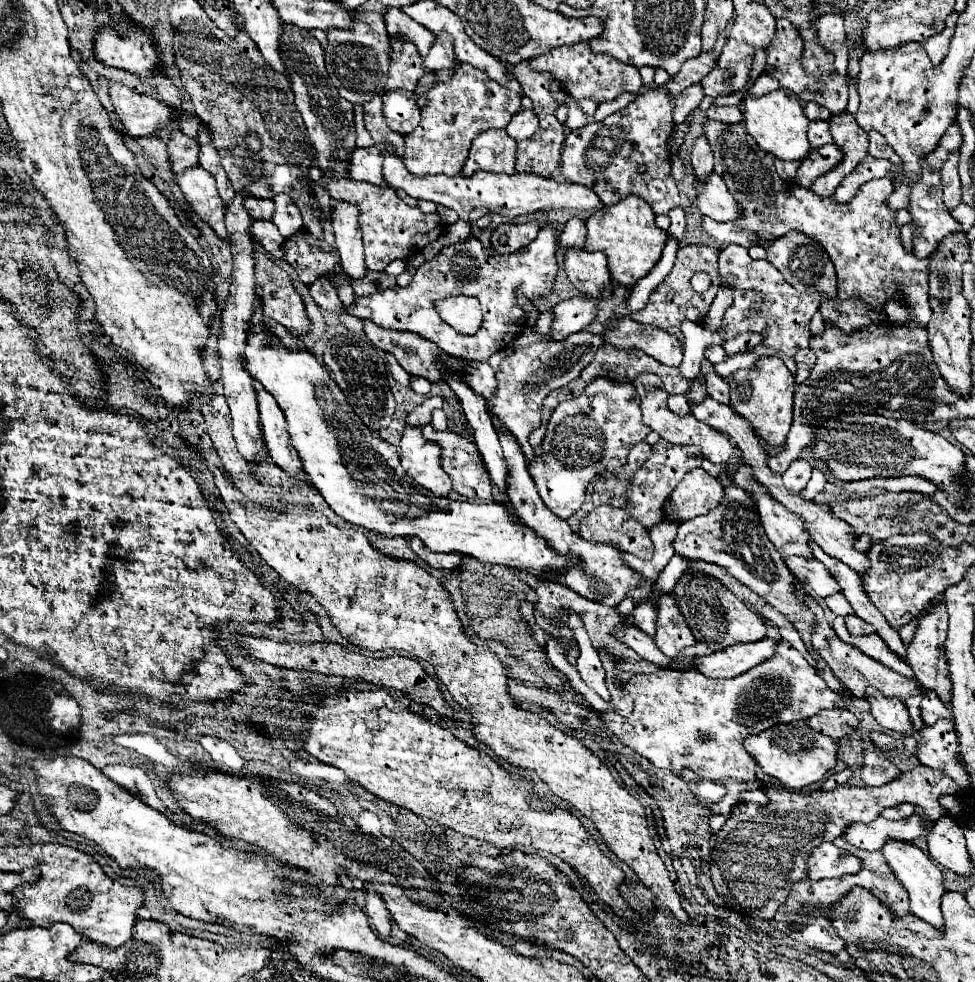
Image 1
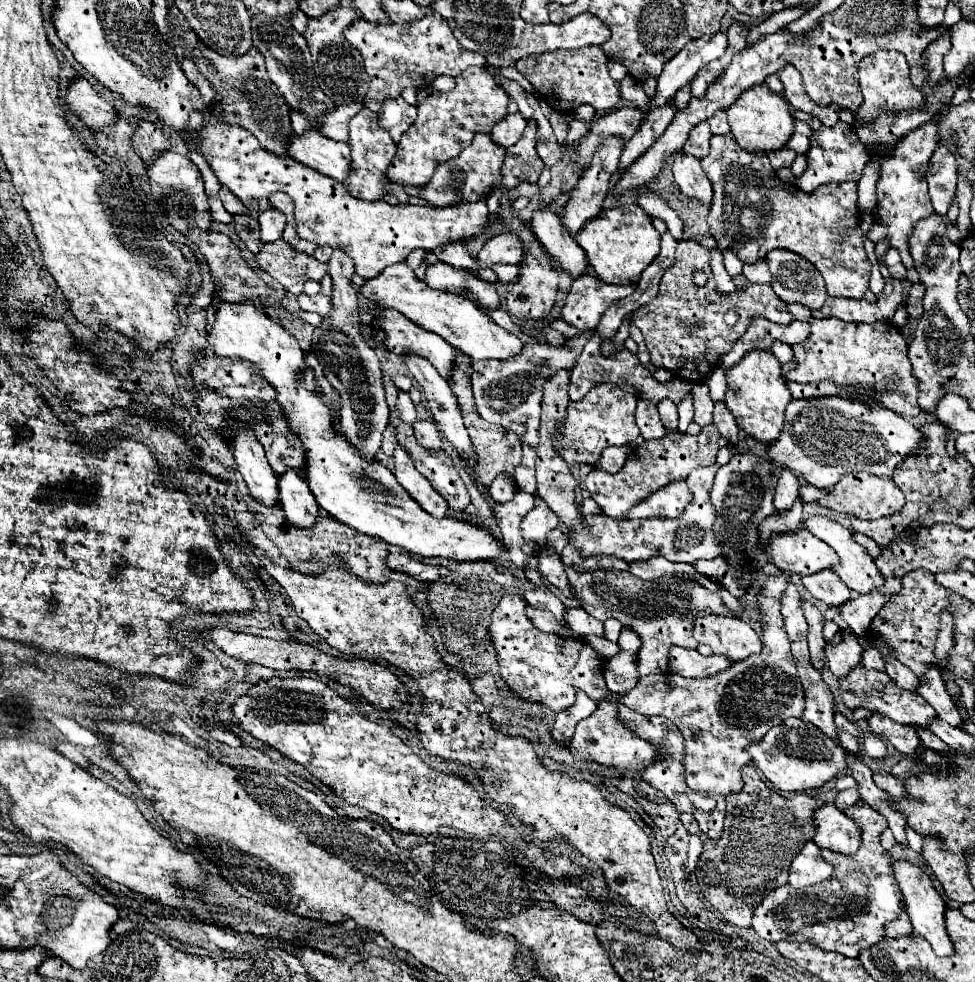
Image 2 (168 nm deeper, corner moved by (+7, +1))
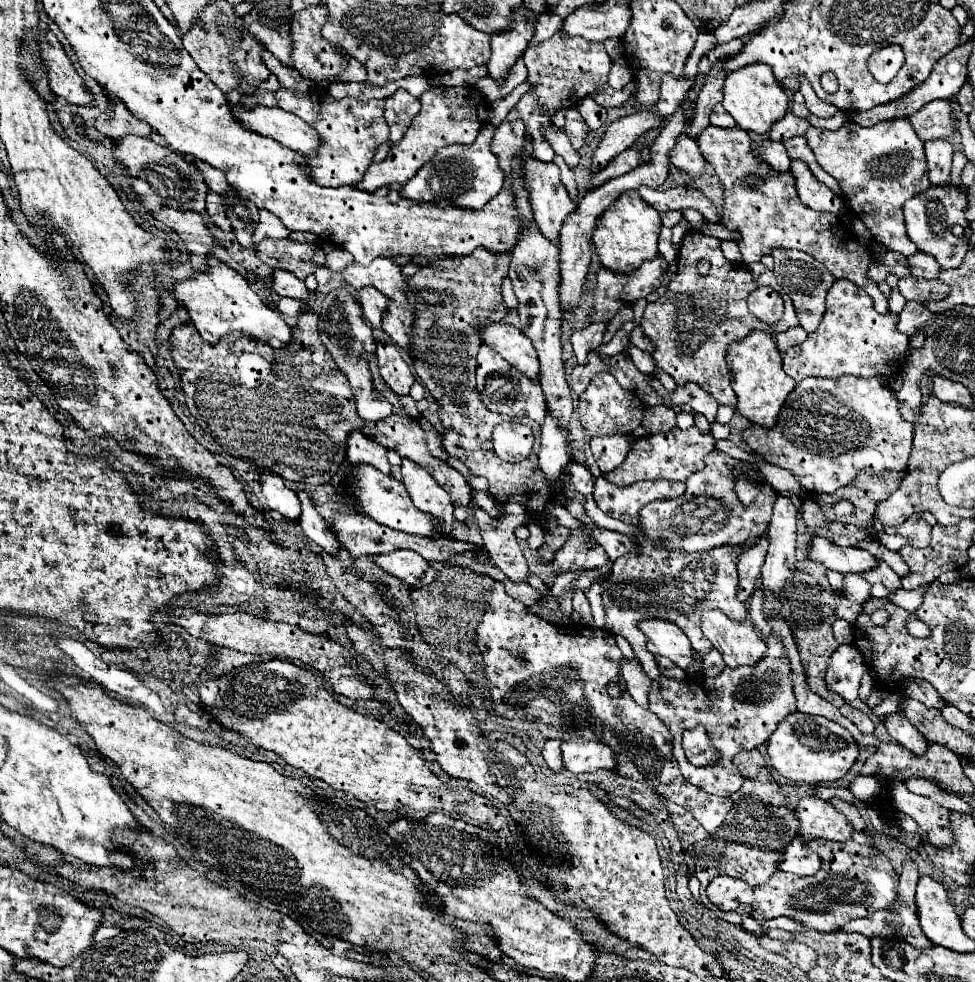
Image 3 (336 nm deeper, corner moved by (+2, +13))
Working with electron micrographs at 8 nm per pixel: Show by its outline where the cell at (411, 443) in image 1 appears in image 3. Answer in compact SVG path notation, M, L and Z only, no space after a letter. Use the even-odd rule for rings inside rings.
M403 460L401 474L413 504L421 512L427 512L427 514L433 514L433 518L439 518L441 534L449 536L453 530L453 504L449 500L449 494L435 482L431 474L427 474L427 470L413 464L411 460Z

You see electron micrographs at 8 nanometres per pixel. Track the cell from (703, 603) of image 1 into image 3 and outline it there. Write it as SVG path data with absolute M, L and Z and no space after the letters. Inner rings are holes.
M705 610L705 614L701 614L700 626L729 668L755 666L765 658L765 640L749 620L733 622L721 610Z

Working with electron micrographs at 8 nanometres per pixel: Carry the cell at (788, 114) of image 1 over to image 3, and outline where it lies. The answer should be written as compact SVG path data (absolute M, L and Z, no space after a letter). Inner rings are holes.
M763 62L743 66L741 70L733 70L733 74L727 74L723 94L725 94L725 98L721 102L723 108L735 118L737 126L747 132L765 134L765 132L769 132L771 124L775 124L777 120L781 120L787 114L789 98L785 96L781 84L775 80L769 66L765 66Z

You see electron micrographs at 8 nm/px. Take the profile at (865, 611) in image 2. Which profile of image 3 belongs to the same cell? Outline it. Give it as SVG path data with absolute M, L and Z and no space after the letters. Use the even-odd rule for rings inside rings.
M927 584L925 586L919 586L917 590L897 590L897 592L893 592L893 596L889 600L893 604L909 610L909 612L915 612L923 604L925 592L927 592Z

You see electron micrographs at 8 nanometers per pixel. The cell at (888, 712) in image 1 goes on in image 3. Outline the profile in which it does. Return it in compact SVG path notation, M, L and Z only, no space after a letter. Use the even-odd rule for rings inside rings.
M901 712L887 716L885 726L887 726L887 732L891 734L891 738L895 738L903 748L907 748L909 752L913 752L917 756L925 754L925 750L927 750L925 736Z

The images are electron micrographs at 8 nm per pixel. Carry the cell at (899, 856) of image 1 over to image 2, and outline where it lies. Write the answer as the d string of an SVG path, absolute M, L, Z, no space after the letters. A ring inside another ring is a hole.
M894 860L890 864L898 884L900 884L900 890L904 894L904 906L906 906L906 912L910 916L910 922L912 922L912 928L918 936L926 938L934 952L938 956L950 956L952 954L952 942L946 934L946 928L944 928L944 910L946 910L946 904L942 900L942 896L936 892L934 884L932 884L932 878L916 864L908 862L908 860Z

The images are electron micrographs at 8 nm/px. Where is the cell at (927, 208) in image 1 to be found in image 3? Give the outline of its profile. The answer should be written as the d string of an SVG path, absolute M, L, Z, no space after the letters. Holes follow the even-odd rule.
M905 118L879 122L871 128L863 128L855 122L845 122L843 128L835 130L835 132L809 126L809 130L805 132L805 138L807 138L809 148L813 150L819 166L839 182L839 190L841 190L843 200L853 210L853 214L869 228L873 238L889 250L901 252L903 256L913 256L917 252L917 246L905 234L905 222L903 222L901 208L903 208L905 200L913 198L915 194L919 194L931 186L931 182L927 178L927 162L925 162L923 142L913 132L913 126Z

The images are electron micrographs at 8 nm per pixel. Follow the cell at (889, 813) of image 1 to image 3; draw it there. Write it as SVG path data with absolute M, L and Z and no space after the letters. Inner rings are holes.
M831 798L829 804L837 810L845 810L853 826L853 838L845 842L811 840L807 846L821 858L821 870L813 878L801 878L795 874L777 871L767 884L753 890L753 914L757 922L765 922L777 916L789 916L801 920L807 928L817 932L837 932L849 920L865 918L879 908L889 906L897 898L897 874L885 856L871 856L873 836L867 834L867 824L859 810L839 798Z

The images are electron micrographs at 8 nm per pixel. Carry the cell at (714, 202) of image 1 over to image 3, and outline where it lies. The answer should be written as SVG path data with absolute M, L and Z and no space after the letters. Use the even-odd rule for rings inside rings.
M681 134L677 146L669 152L669 162L689 174L703 174L707 164L699 150L699 144L691 140L687 134Z

